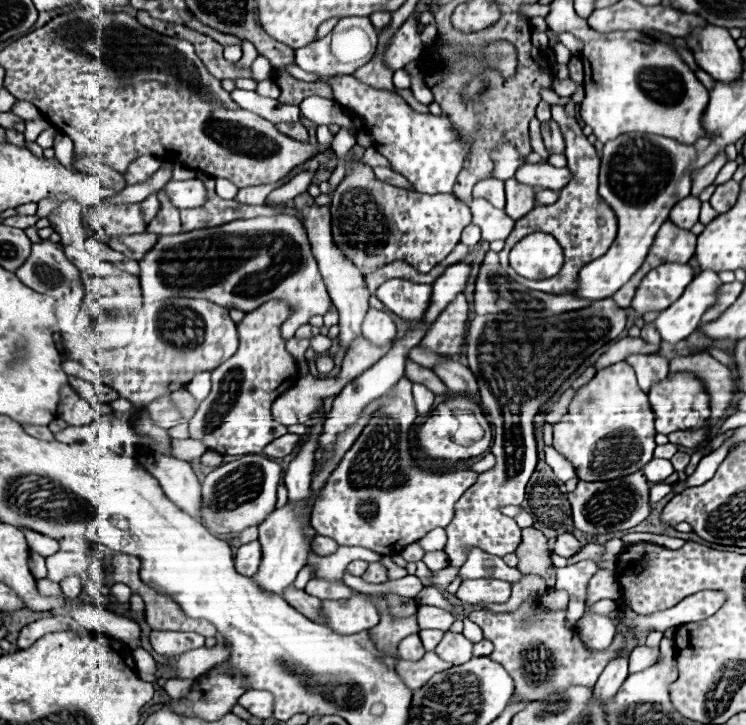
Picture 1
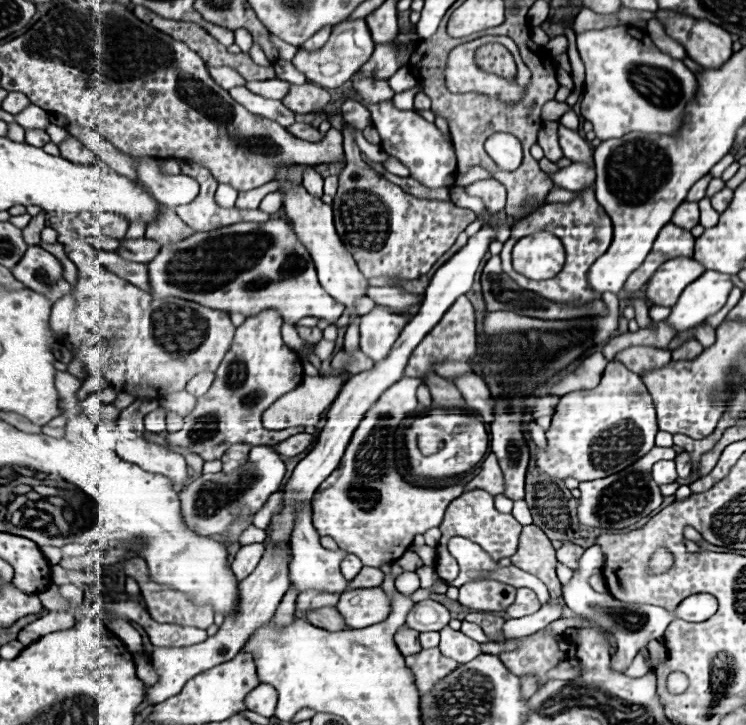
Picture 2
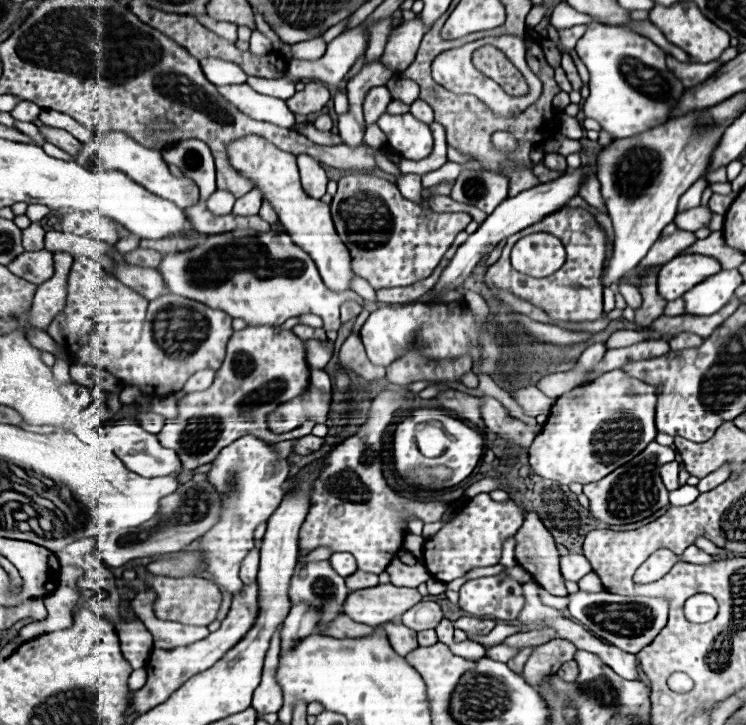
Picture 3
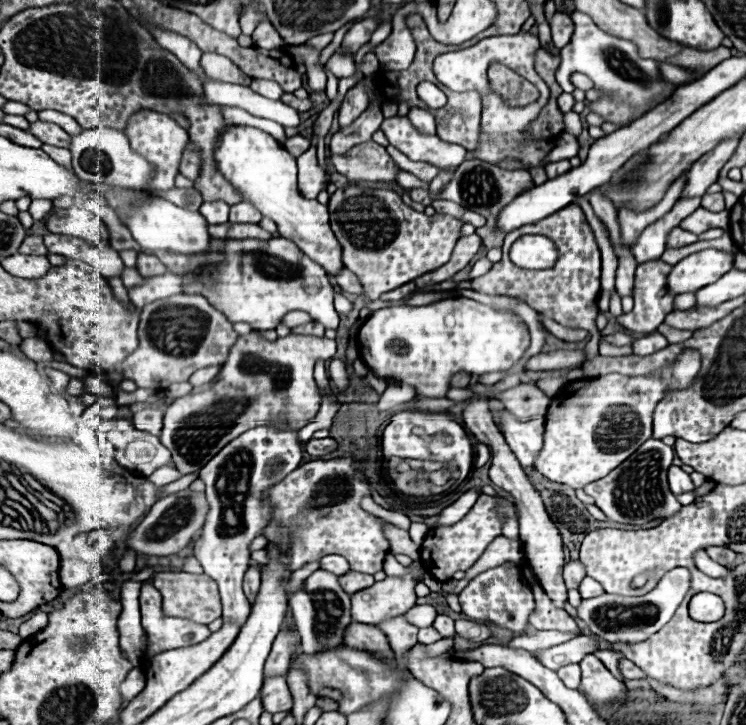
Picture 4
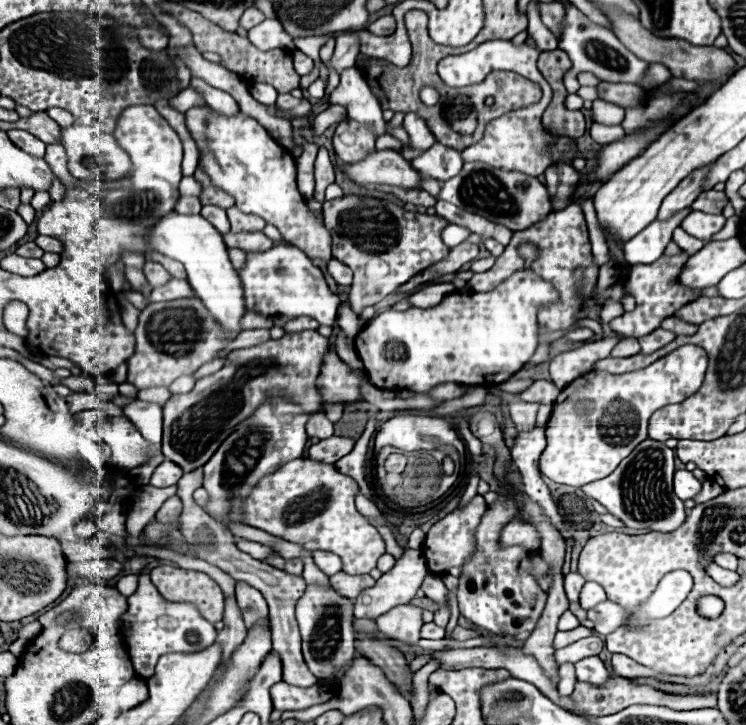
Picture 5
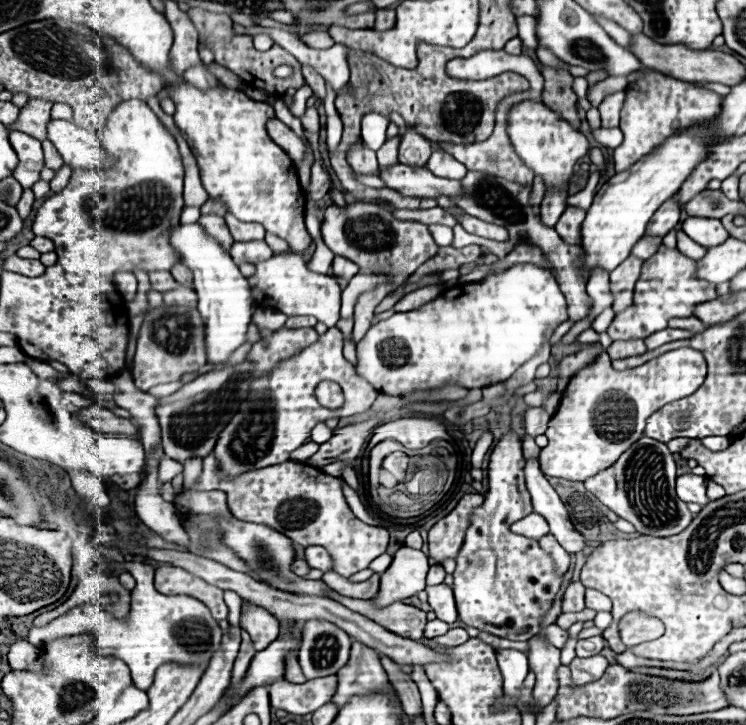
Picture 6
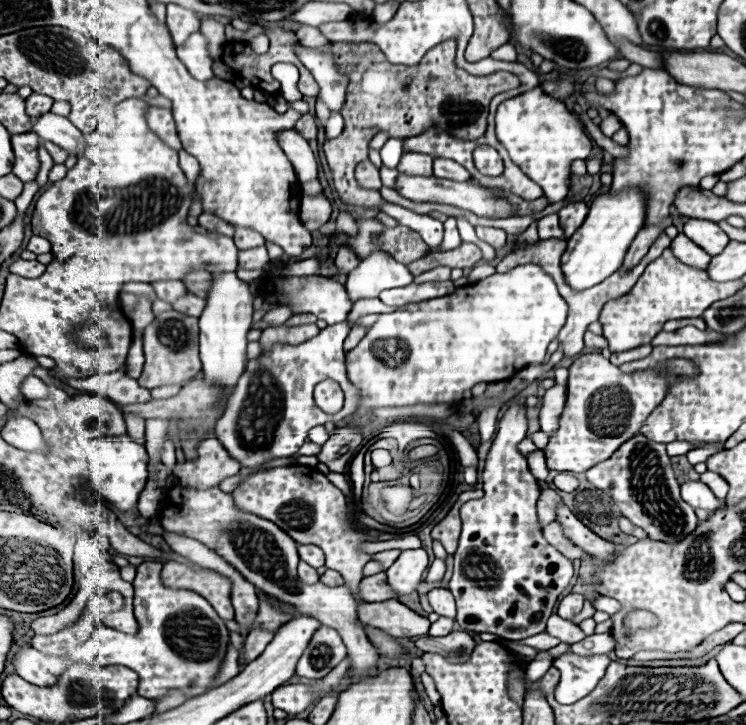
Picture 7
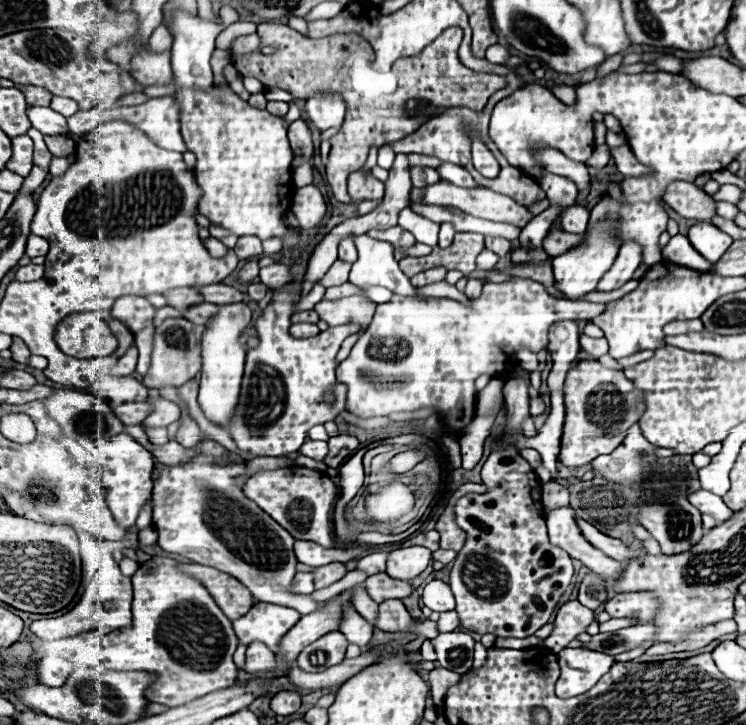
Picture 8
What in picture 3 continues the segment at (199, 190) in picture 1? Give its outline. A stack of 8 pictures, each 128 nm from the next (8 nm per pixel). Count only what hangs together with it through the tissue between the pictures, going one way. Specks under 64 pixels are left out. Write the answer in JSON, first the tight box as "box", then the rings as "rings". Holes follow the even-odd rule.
{"box":[74,132,200,208],"rings":[[[94,132],[92,140],[82,144],[82,148],[74,160],[92,172],[102,172],[102,170],[124,172],[132,182],[144,186],[148,192],[152,192],[156,196],[162,196],[162,198],[174,202],[180,208],[190,208],[192,204],[198,204],[198,200],[200,200],[196,184],[184,176],[174,178],[158,150],[144,148],[144,146],[136,144],[130,136],[124,136],[122,132]]]}

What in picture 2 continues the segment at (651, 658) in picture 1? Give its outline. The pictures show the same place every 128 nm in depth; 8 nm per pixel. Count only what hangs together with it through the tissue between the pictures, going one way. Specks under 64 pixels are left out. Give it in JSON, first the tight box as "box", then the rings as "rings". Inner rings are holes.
{"box":[624,652,650,678],"rings":[[[640,652],[640,654],[632,660],[632,664],[624,670],[624,674],[630,676],[630,678],[640,678],[640,676],[644,676],[648,670],[650,670],[650,666],[648,666],[648,662],[646,662],[646,656]]]}

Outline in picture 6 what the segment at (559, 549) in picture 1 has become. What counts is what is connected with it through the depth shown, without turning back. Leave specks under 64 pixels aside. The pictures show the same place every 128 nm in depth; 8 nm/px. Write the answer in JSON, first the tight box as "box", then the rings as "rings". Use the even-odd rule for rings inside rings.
{"box":[562,582,584,612],"rings":[[[572,582],[566,588],[564,600],[562,600],[562,612],[580,612],[584,610],[584,586],[580,582]]]}

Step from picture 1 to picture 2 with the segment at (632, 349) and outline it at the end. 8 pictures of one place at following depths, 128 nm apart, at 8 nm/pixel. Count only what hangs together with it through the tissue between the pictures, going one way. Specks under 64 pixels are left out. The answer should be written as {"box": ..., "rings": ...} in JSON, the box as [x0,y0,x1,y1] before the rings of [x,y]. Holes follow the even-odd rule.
{"box":[604,322,676,360],"rings":[[[654,322],[648,328],[640,328],[638,332],[626,332],[616,338],[610,338],[604,346],[604,356],[612,360],[620,350],[628,346],[656,346],[656,348],[668,348],[668,342],[676,336],[676,330],[666,322]]]}

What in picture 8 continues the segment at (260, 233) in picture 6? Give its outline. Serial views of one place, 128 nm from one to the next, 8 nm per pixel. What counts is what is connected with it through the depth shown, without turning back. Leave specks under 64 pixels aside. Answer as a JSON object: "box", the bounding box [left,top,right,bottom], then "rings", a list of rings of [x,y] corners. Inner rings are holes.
{"box":[234,236,262,260],"rings":[[[242,236],[242,238],[238,238],[238,244],[234,246],[234,254],[240,260],[252,258],[252,256],[262,256],[262,242],[256,236]]]}

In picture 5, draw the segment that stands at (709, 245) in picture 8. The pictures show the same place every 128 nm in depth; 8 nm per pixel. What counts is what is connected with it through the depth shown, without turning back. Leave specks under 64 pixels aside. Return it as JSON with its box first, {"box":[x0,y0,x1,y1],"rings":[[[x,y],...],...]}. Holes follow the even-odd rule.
{"box":[682,212,726,242],"rings":[[[690,212],[682,220],[682,228],[694,238],[698,238],[702,242],[710,242],[712,236],[722,230],[724,222],[726,222],[726,218],[722,214],[708,216],[706,212]]]}

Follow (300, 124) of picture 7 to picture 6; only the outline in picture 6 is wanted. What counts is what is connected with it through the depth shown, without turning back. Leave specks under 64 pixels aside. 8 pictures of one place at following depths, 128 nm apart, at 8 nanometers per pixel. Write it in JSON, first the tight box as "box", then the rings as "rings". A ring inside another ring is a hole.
{"box":[300,108,320,132],"rings":[[[306,108],[306,114],[304,114],[300,120],[302,120],[304,130],[308,130],[308,132],[318,132],[318,130],[320,130],[316,108]]]}

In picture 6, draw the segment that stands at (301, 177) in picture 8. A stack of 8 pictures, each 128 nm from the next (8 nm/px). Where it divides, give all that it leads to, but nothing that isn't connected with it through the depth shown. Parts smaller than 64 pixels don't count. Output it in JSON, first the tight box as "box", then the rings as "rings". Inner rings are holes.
{"box":[266,120,308,164],"rings":[[[270,120],[266,124],[270,138],[292,158],[294,164],[300,164],[304,160],[304,154],[308,152],[308,146],[304,144],[304,140],[300,136],[296,136],[286,124],[282,124],[280,120]]]}

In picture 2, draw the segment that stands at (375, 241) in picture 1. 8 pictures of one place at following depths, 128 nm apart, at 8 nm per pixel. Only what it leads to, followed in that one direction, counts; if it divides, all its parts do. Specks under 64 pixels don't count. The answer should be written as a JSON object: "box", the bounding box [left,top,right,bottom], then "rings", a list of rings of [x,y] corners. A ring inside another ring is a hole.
{"box":[332,124,476,280],"rings":[[[352,124],[342,130],[346,166],[340,172],[338,194],[332,204],[336,230],[366,278],[388,276],[396,280],[416,280],[428,274],[436,260],[450,250],[458,234],[476,220],[476,214],[452,202],[418,200],[408,196],[400,186],[384,180],[384,176],[362,160],[362,152],[354,142],[354,132],[356,126]]]}

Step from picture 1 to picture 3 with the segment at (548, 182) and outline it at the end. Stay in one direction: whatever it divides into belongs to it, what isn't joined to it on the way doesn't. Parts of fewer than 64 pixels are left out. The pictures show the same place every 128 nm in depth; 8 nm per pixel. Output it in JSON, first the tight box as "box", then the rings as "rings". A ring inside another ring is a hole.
{"box":[580,176,606,212],"rings":[[[588,176],[588,178],[584,180],[584,184],[582,184],[582,188],[580,188],[580,196],[582,196],[590,206],[594,206],[596,210],[606,212],[604,200],[602,200],[602,196],[600,196],[600,182],[598,182],[596,176]]]}

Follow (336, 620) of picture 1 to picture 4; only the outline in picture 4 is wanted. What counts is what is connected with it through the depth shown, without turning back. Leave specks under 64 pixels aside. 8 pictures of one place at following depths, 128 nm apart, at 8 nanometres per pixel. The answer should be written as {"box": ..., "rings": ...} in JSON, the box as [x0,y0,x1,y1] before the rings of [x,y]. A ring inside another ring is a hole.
{"box":[352,574,416,626],"rings":[[[404,574],[402,578],[386,576],[372,588],[352,594],[352,620],[378,626],[386,618],[406,614],[416,604],[416,584],[414,574]]]}

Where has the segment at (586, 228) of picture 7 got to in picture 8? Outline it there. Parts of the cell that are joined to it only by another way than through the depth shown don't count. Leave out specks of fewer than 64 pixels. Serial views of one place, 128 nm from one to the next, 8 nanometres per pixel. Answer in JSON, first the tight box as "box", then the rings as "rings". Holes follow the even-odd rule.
{"box":[552,222,620,300],"rings":[[[602,222],[602,224],[596,224],[594,228],[590,228],[586,232],[586,244],[584,246],[578,246],[572,252],[566,252],[564,256],[556,256],[552,260],[554,280],[556,280],[554,286],[562,294],[562,298],[566,298],[566,300],[580,300],[588,292],[594,292],[598,280],[614,264],[614,260],[618,256],[618,248],[620,248],[620,244],[618,244],[618,238],[614,236],[612,224],[610,222]]]}

